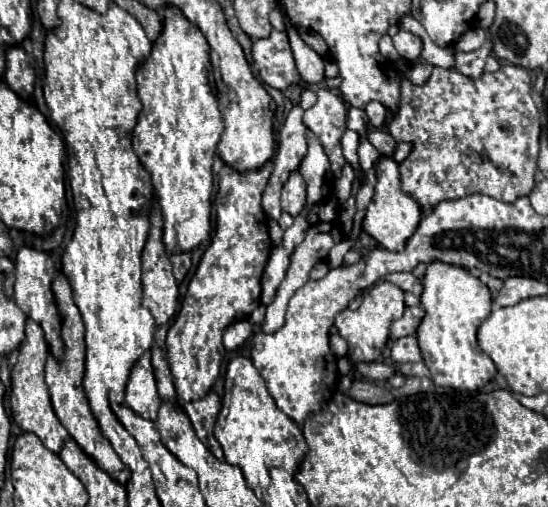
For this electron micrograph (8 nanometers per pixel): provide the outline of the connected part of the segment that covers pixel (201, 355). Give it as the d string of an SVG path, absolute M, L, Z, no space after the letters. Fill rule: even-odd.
M277 152L257 170L239 172L231 166L223 166L219 172L215 236L189 282L179 316L167 334L167 360L177 396L183 404L203 398L217 380L225 356L225 346L221 342L223 330L237 320L249 318L259 306L261 274L273 248L261 194L271 176L275 156Z

